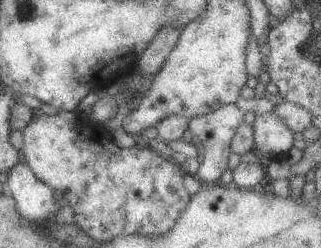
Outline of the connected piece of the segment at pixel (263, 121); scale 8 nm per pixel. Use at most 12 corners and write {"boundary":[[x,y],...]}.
{"boundary":[[271,112],[250,127],[263,162],[286,158],[293,132]]}

